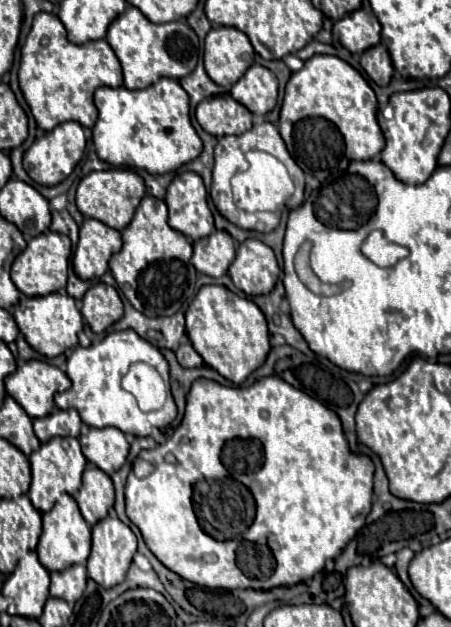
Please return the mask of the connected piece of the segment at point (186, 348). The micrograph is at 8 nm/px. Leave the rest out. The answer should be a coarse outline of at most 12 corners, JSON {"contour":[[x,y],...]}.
{"contour":[[189,341],[175,351],[177,361],[185,367],[199,367],[201,355]]}

